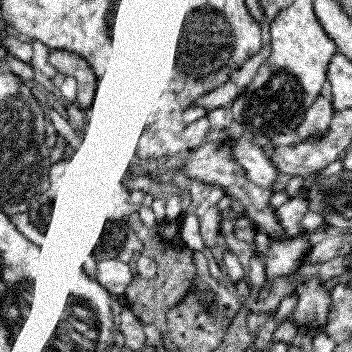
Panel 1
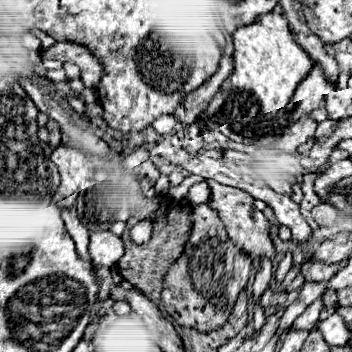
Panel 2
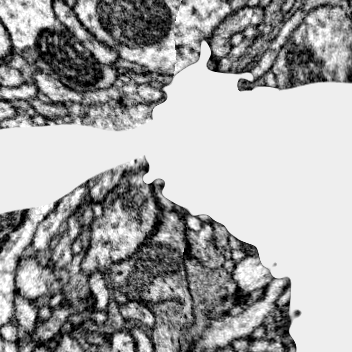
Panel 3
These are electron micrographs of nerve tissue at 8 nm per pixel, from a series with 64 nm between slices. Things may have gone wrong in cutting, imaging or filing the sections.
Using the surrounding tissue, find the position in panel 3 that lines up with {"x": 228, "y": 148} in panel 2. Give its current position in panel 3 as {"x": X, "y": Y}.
{"x": 114, "y": 98}

